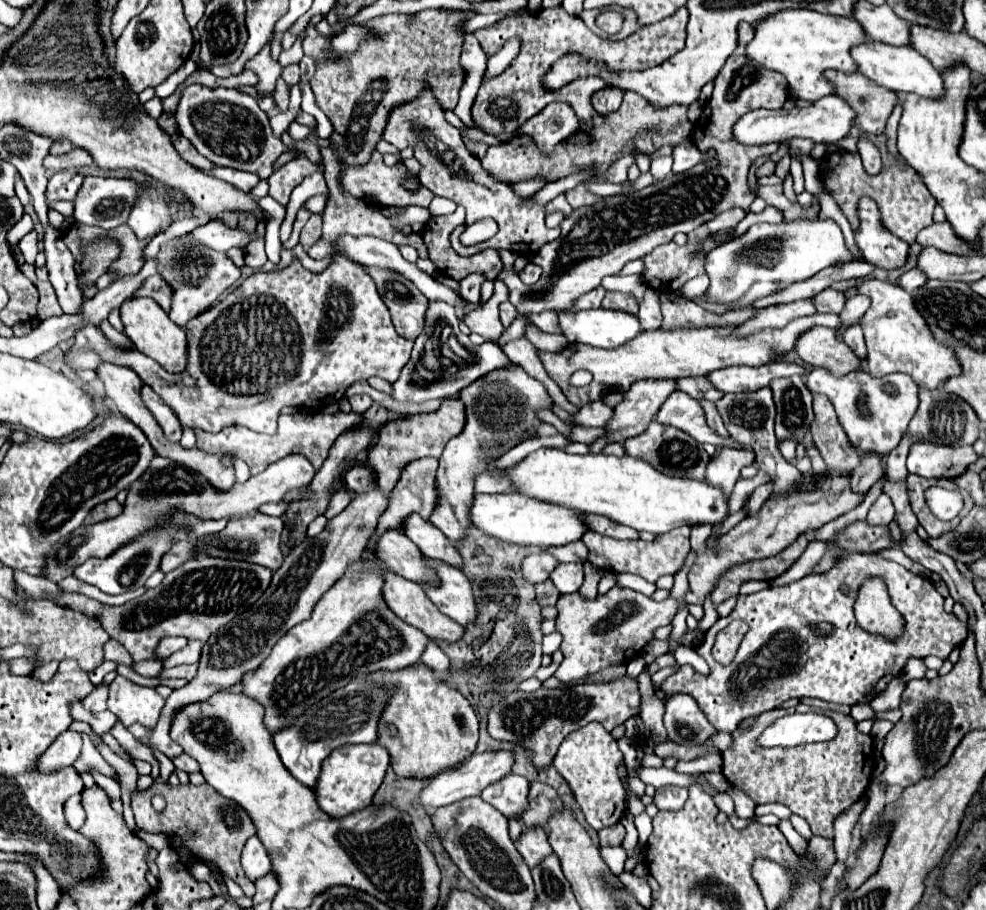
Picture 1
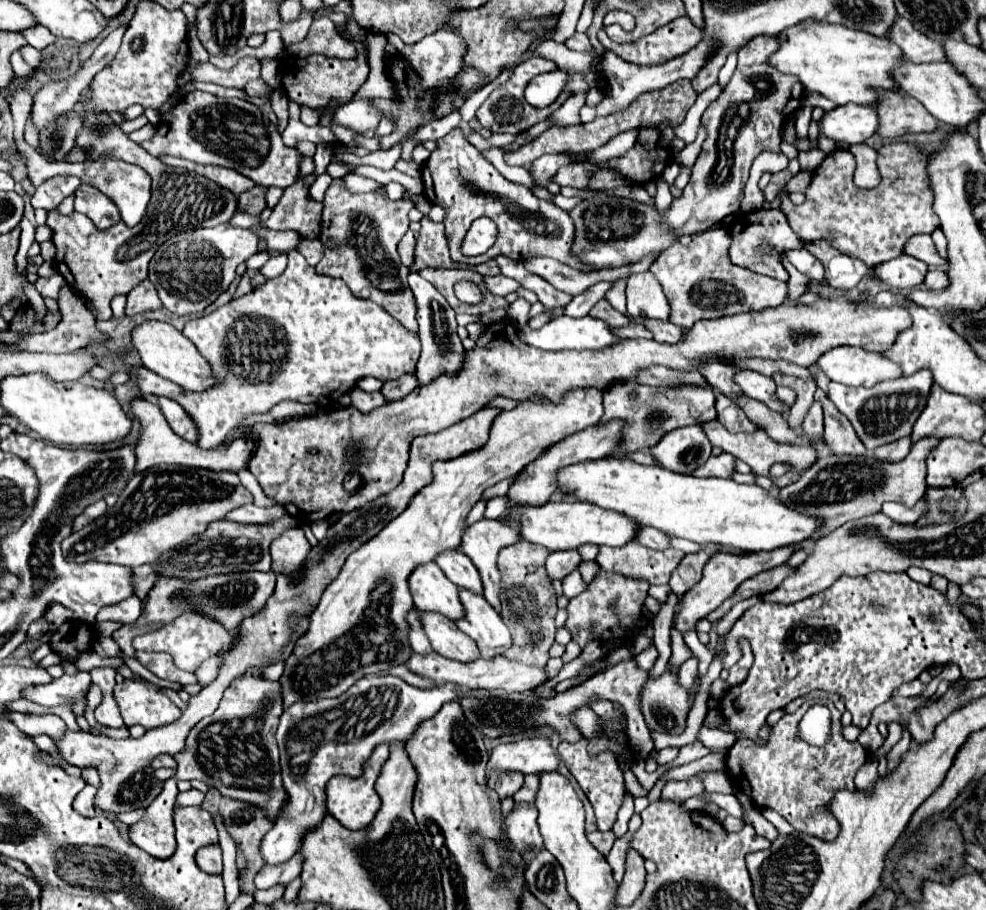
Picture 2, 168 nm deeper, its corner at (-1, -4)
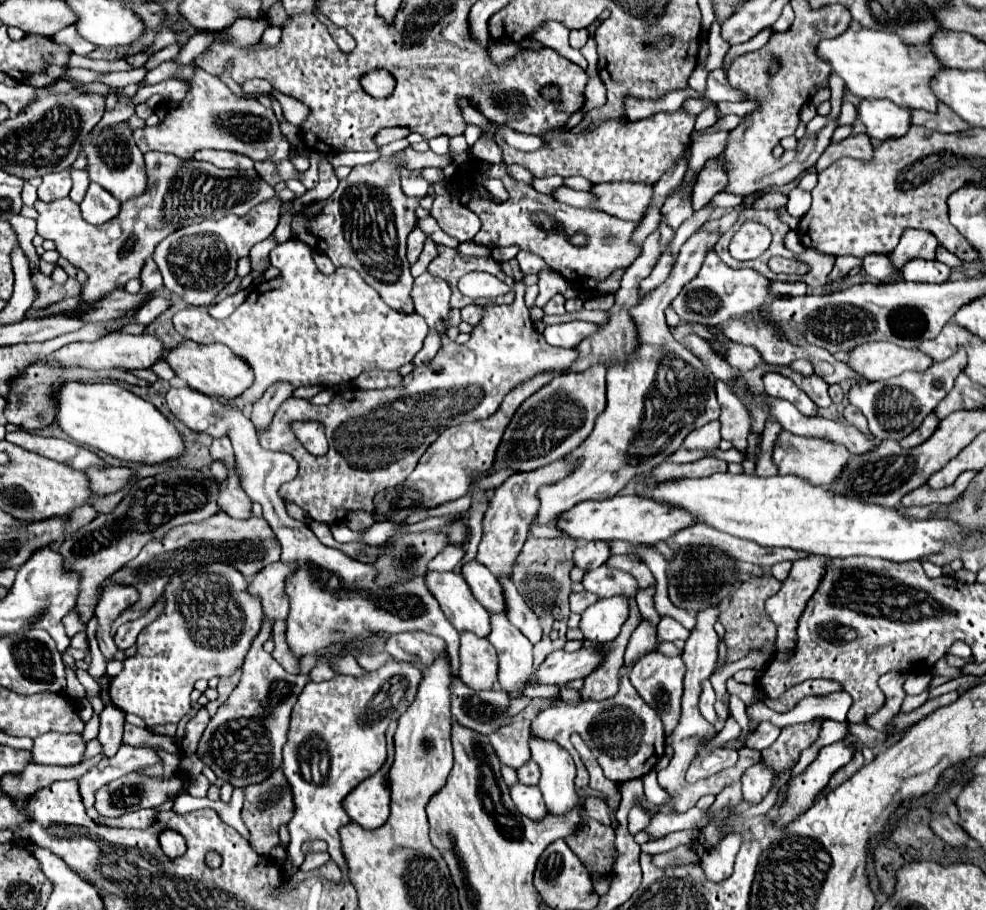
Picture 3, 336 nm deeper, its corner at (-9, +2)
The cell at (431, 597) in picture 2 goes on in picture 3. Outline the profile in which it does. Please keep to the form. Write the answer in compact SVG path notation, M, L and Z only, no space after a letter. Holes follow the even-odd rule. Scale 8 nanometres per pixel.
M433 571L427 575L427 587L459 633L471 631L477 637L487 637L491 633L489 611L473 599L473 593L461 575L453 571Z

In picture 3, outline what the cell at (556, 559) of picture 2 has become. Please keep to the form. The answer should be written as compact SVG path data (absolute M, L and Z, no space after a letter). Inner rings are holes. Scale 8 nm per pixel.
M585 543L575 549L575 565L583 571L591 571L607 563L611 557L609 543Z

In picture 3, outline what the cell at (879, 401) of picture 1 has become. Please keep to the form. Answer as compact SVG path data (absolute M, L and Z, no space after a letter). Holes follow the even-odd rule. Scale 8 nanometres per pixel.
M959 349L951 359L941 361L941 363L933 363L923 373L907 371L907 373L903 373L899 377L893 377L893 379L887 379L887 381L857 383L847 393L847 399L849 399L851 405L861 409L861 413L869 421L869 431L877 439L881 439L881 441L883 439L901 441L903 437L913 433L923 423L923 419L939 405L941 399L945 399L945 395L953 389L953 383L955 383L957 375L965 367L967 367L967 353L963 349Z

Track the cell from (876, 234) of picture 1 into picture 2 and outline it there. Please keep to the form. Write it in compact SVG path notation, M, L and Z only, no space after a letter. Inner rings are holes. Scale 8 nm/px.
M901 255L891 259L889 263L875 265L875 273L889 289L909 289L923 283L927 273L927 263L911 255Z

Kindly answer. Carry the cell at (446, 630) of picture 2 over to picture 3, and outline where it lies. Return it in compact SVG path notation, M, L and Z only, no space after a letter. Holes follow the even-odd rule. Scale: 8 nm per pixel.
M461 633L461 681L475 691L491 691L497 681L497 653L487 639Z

